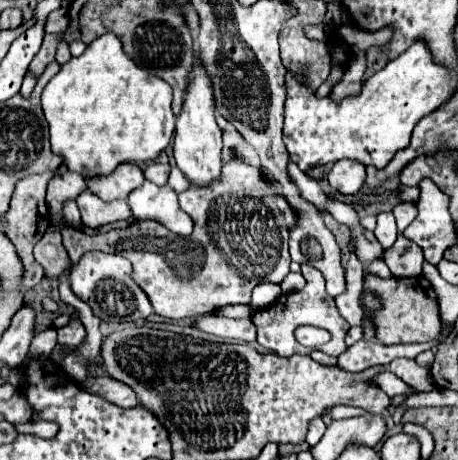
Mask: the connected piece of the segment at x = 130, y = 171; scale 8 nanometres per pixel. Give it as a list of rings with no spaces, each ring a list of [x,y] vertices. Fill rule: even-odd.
[[[124,163],[110,177],[88,179],[88,189],[104,201],[114,201],[114,199],[126,199],[130,191],[140,187],[142,183],[144,183],[142,169],[138,165]]]

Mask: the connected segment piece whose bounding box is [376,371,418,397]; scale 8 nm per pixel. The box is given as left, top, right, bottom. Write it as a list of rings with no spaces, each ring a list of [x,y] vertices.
[[[384,371],[380,375],[376,375],[376,383],[380,385],[380,389],[384,393],[388,393],[390,397],[396,397],[396,395],[416,395],[418,391],[412,391],[412,387],[408,387],[400,377],[392,375],[390,371]]]

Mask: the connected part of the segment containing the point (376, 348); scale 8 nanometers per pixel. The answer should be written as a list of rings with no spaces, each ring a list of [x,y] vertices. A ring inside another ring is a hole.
[[[360,339],[358,343],[354,343],[352,347],[348,347],[340,357],[338,357],[338,367],[342,367],[344,371],[364,371],[372,365],[390,365],[392,359],[398,357],[406,357],[406,359],[414,359],[418,353],[432,349],[438,343],[438,339],[430,341],[430,343],[420,343],[420,345],[382,345],[376,339]]]

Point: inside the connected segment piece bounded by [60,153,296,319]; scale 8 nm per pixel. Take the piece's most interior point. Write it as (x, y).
(240, 239)

